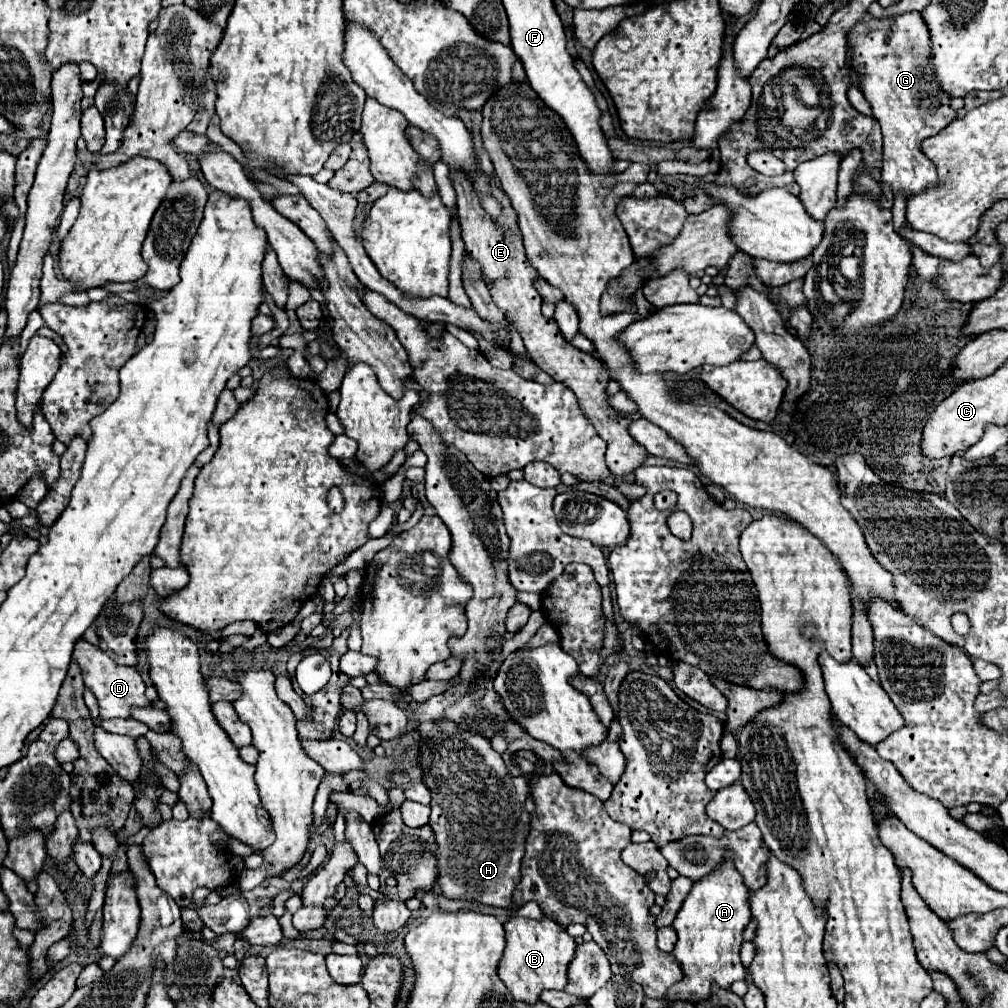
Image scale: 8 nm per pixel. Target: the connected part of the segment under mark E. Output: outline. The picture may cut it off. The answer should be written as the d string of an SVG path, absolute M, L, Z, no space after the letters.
M451 169L451 181L457 191L457 215L459 215L461 235L465 241L465 251L473 261L477 261L481 265L481 275L483 275L485 283L489 285L495 305L499 309L503 309L507 323L513 325L517 329L517 333L523 337L525 349L529 351L535 365L541 367L555 381L561 381L565 387L569 387L575 393L585 417L589 419L591 425L595 425L597 435L607 441L607 465L609 465L611 473L615 475L617 489L629 501L639 499L645 493L645 489L637 487L635 483L633 485L623 483L623 477L627 473L633 473L639 465L643 465L643 461L647 459L647 453L645 453L645 449L641 449L641 445L637 445L637 441L633 441L633 437L629 437L629 431L627 431L629 421L623 419L621 415L617 415L617 411L613 411L607 405L605 387L611 381L611 375L603 367L603 363L593 355L585 355L585 353L577 351L571 343L567 343L561 337L555 319L545 319L541 315L541 295L535 289L537 271L529 265L529 261L525 257L523 239L521 239L519 227L517 227L517 217L515 217L515 211L509 203L509 199L505 197L505 193L501 189L495 189L495 197L499 197L505 203L505 211L501 217L503 225L497 227L495 221L481 209L479 199L475 195L469 179L463 173Z

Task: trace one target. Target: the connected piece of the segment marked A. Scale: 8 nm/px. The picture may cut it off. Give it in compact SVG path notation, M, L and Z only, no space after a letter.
M727 849L721 865L717 865L717 869L693 883L673 921L673 927L679 935L673 955L677 957L677 961L681 961L685 979L681 981L681 985L675 983L669 989L669 1001L701 1001L701 997L709 997L713 981L719 987L727 989L733 981L745 979L747 973L739 959L739 947L743 943L741 933L751 921L747 897L749 889L745 889L743 877L735 869L733 851Z

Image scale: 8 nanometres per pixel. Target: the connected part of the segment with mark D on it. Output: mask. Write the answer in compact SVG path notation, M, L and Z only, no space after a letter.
M79 639L73 651L73 659L79 663L85 687L93 691L93 695L99 701L99 717L101 719L113 719L113 717L131 717L131 711L135 707L149 707L149 699L145 697L145 683L135 667L129 665L117 665L103 649L97 645L87 643L85 639Z

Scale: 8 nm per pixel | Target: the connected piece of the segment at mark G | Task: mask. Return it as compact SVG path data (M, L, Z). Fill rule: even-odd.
M919 13L882 19L865 15L853 29L849 29L847 37L853 45L853 65L861 71L859 87L871 103L873 117L881 123L883 131L881 183L889 185L893 193L901 193L909 199L939 181L937 167L921 151L921 141L937 135L957 117L957 113L949 107L951 99L937 87L928 67L931 41L927 27L923 25Z

